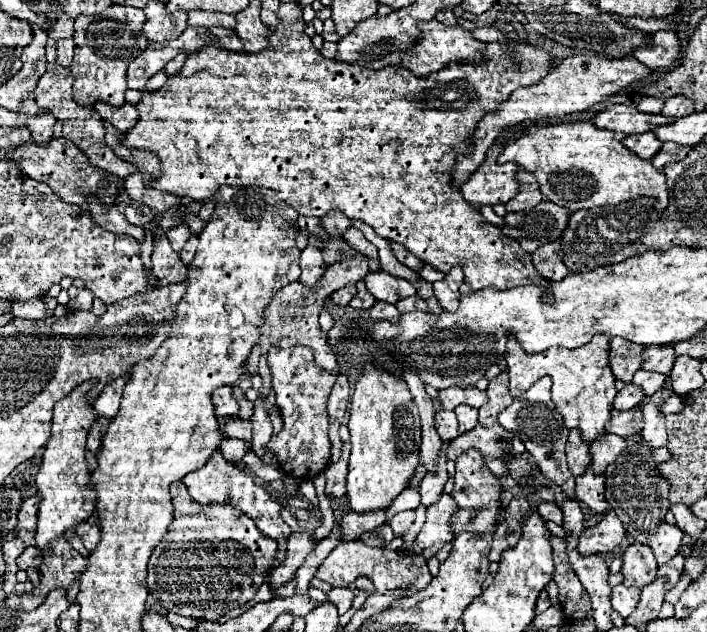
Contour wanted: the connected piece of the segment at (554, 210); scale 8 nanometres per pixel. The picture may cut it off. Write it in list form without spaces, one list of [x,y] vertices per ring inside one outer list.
[[[542,200],[540,206],[524,212],[506,214],[506,226],[502,232],[524,246],[526,252],[534,252],[538,246],[554,242],[568,226],[570,210],[556,206],[550,200]]]

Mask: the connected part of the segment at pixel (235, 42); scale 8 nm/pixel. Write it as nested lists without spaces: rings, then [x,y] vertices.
[[[212,28],[210,30],[212,36],[218,38],[218,42],[226,48],[226,50],[232,50],[232,52],[244,52],[244,46],[240,44],[240,38],[236,38],[236,32],[234,30],[226,30],[226,28]]]

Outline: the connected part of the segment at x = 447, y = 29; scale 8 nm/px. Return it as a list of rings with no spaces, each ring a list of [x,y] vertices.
[[[428,20],[420,24],[420,38],[416,40],[416,44],[412,48],[408,48],[408,54],[402,58],[402,66],[408,68],[410,72],[414,72],[416,76],[428,76],[432,72],[442,70],[448,62],[452,60],[480,60],[482,50],[486,48],[484,42],[478,42],[476,38],[472,38],[472,32],[462,28],[462,26],[444,26],[438,20]]]

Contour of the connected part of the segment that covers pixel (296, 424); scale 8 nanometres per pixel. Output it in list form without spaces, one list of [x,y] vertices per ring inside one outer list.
[[[294,346],[288,350],[270,348],[266,354],[272,377],[272,386],[276,390],[276,406],[282,412],[284,428],[272,436],[268,452],[272,452],[280,468],[292,478],[312,480],[318,476],[330,460],[330,440],[328,440],[328,410],[326,402],[330,390],[336,382],[336,374],[318,368],[314,364],[314,352],[308,346]]]

